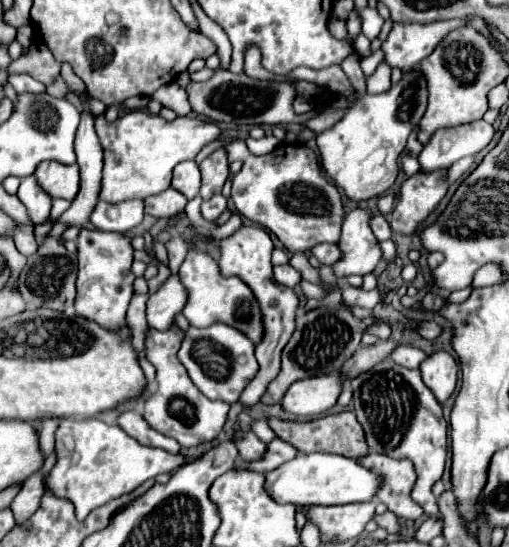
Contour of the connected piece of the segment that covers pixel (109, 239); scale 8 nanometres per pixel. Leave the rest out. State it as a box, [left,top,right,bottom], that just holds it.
[76,230,134,330]

